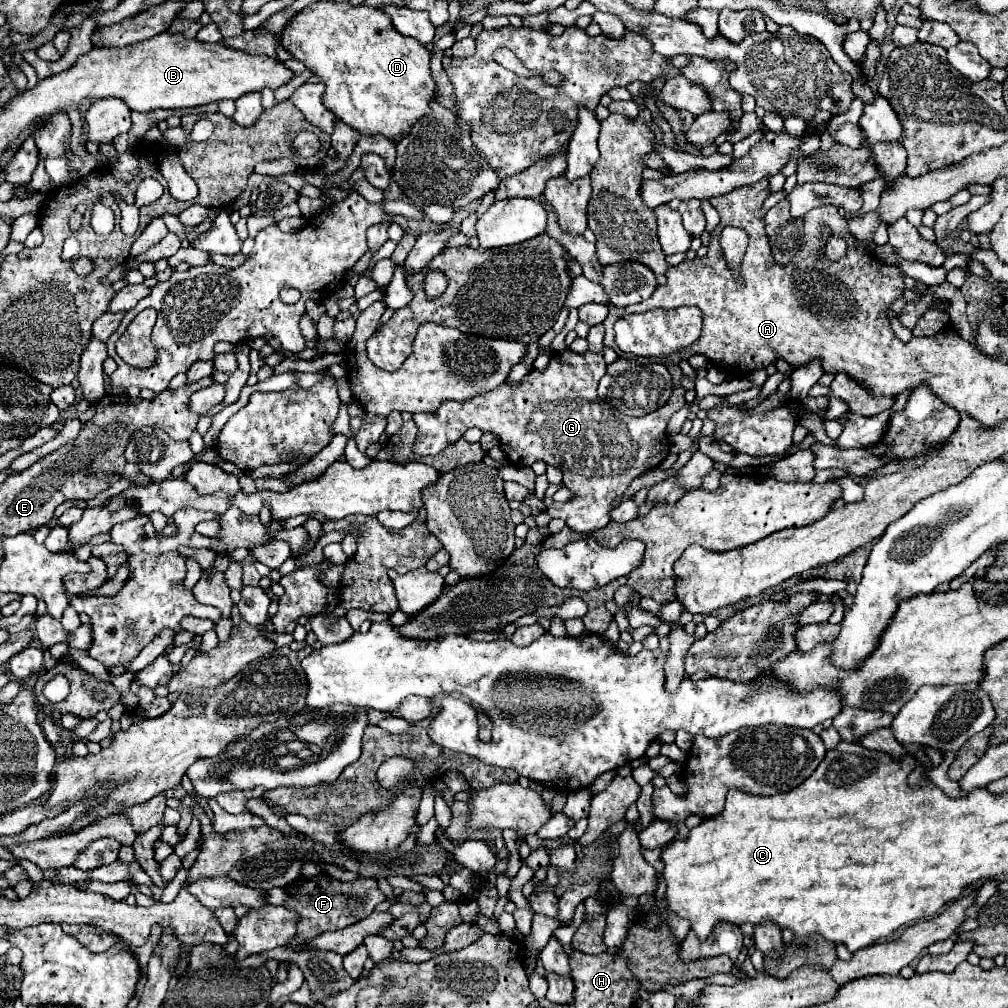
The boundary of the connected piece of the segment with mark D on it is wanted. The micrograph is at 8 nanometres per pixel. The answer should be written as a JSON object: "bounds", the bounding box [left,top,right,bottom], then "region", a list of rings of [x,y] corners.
{"bounds":[280,1,436,139],"region":[[[336,1],[312,3],[288,21],[280,35],[280,45],[322,79],[326,85],[322,97],[324,107],[362,135],[382,133],[394,139],[408,133],[412,123],[428,113],[428,103],[436,97],[436,85],[430,75],[430,51],[416,39],[396,33],[388,15],[378,13],[374,7]]]}

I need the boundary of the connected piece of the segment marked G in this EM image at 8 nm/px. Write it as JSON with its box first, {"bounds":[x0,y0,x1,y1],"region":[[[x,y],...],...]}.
{"bounds":[412,325,684,535],"region":[[[594,325],[588,333],[588,351],[578,355],[570,349],[562,353],[554,353],[548,367],[544,371],[532,369],[520,383],[516,385],[500,385],[492,393],[484,393],[480,397],[472,397],[472,401],[446,401],[440,405],[436,413],[414,413],[412,421],[418,427],[418,437],[414,443],[416,455],[436,455],[446,449],[450,443],[458,441],[466,429],[478,427],[484,433],[494,433],[500,441],[500,449],[506,453],[508,461],[514,465],[534,465],[536,461],[544,461],[546,465],[560,467],[564,473],[564,487],[572,493],[566,503],[552,503],[546,513],[550,517],[562,519],[572,531],[592,535],[594,531],[606,527],[610,523],[610,511],[618,497],[622,497],[632,483],[632,479],[644,475],[646,471],[660,465],[660,461],[670,453],[670,443],[666,437],[666,423],[680,407],[684,407],[684,389],[682,385],[674,387],[668,403],[654,413],[642,417],[628,417],[612,405],[598,397],[596,387],[602,375],[606,373],[604,361],[604,327]]]}

